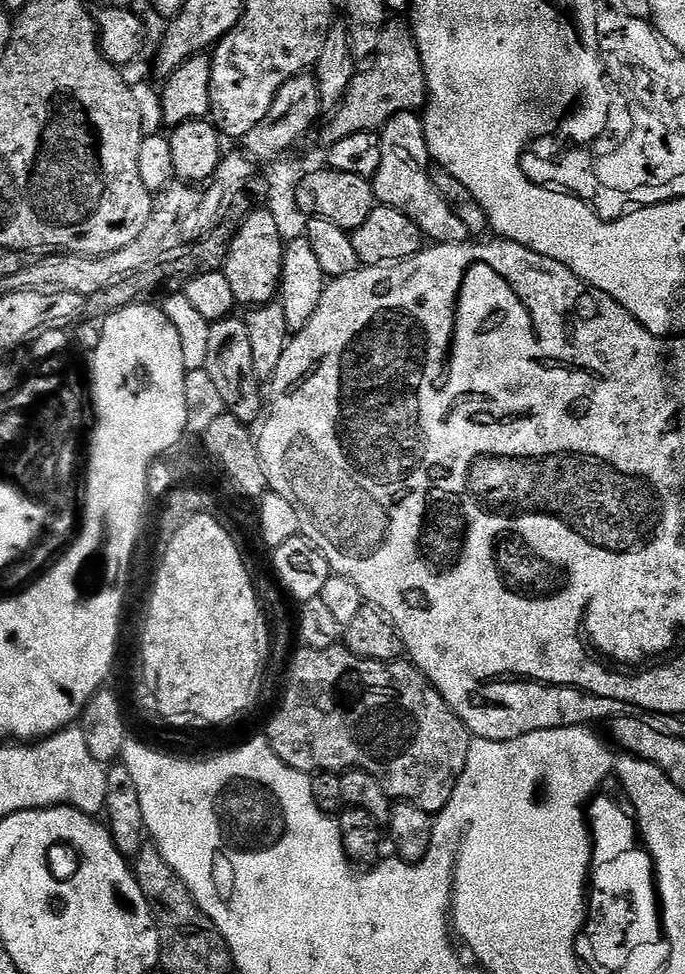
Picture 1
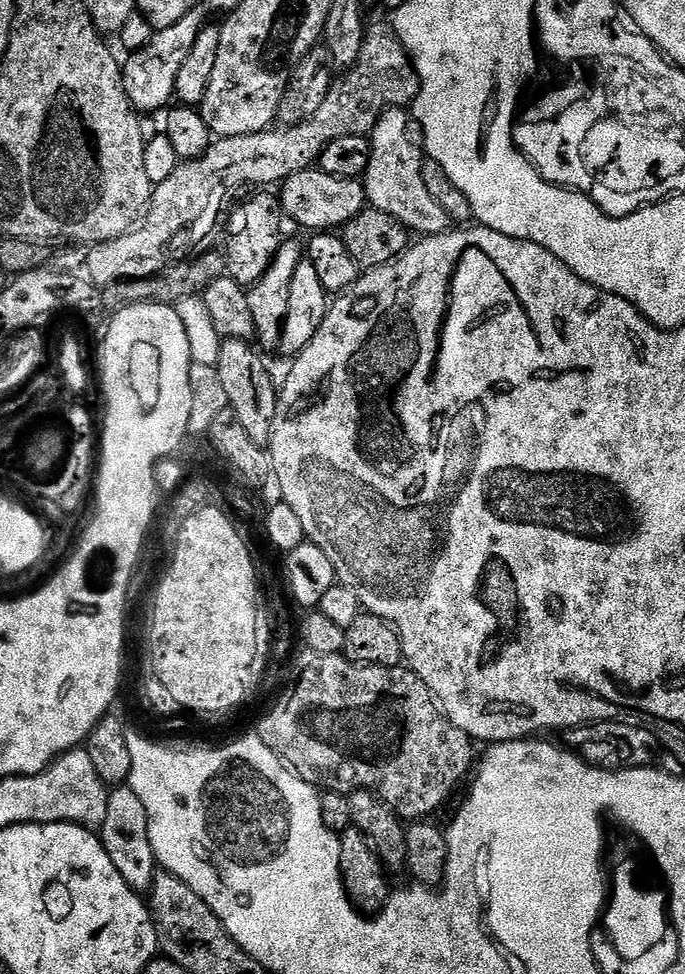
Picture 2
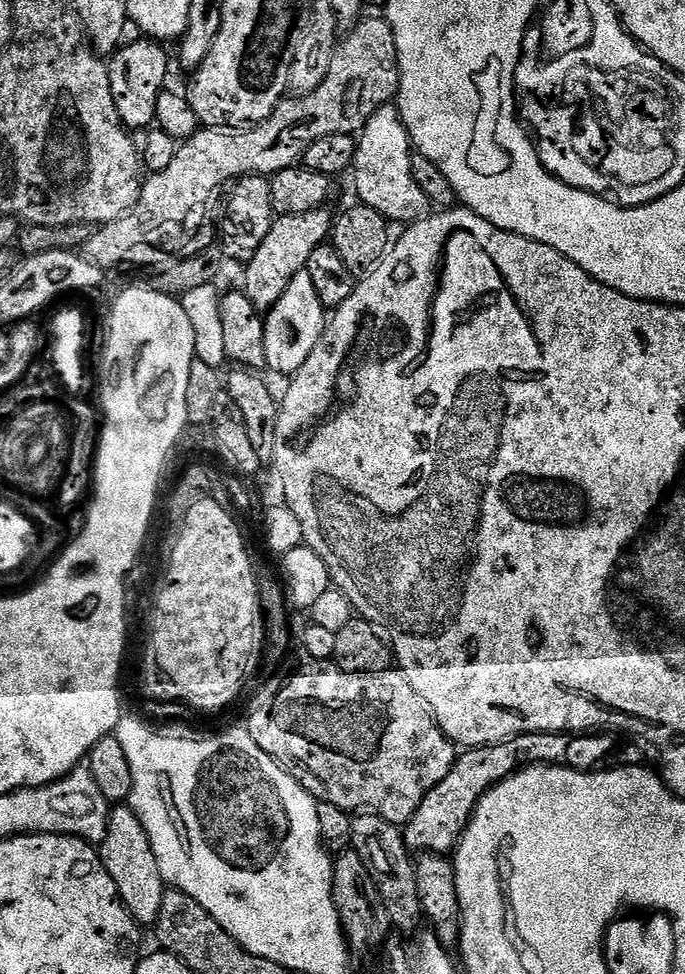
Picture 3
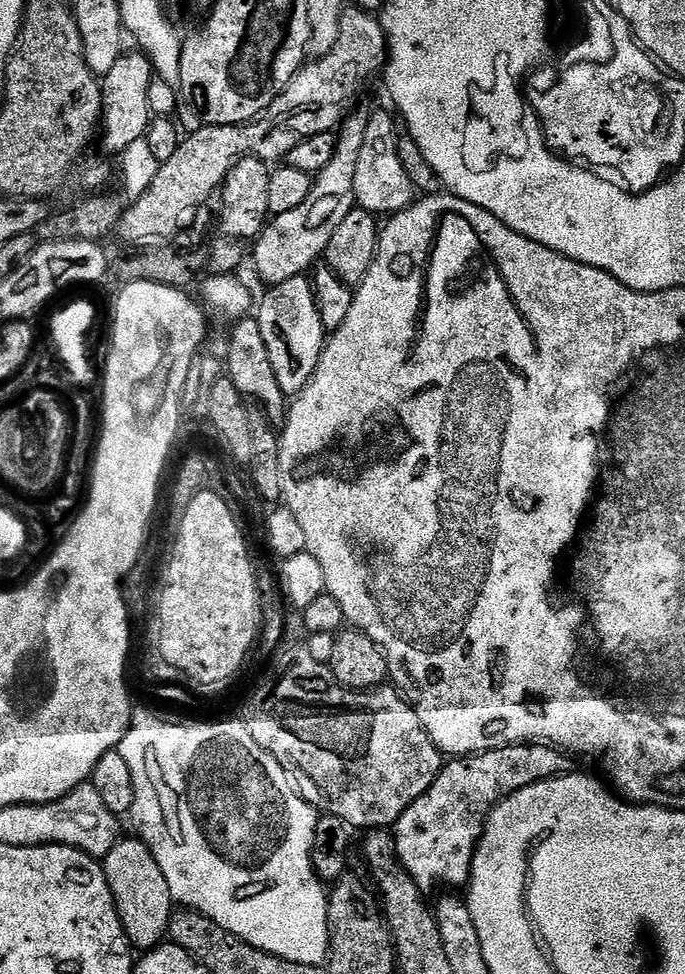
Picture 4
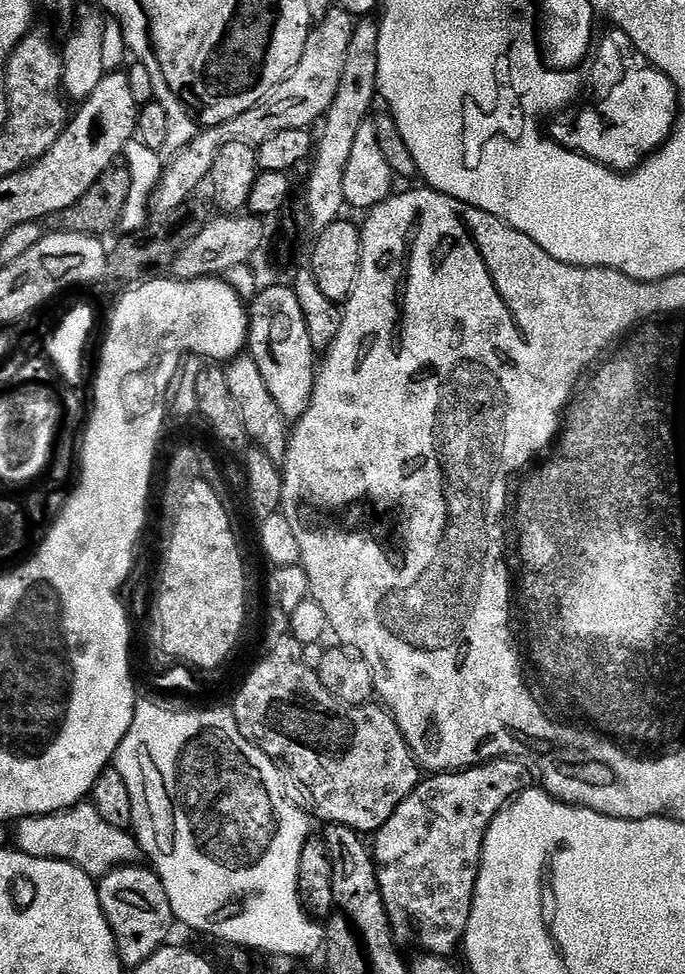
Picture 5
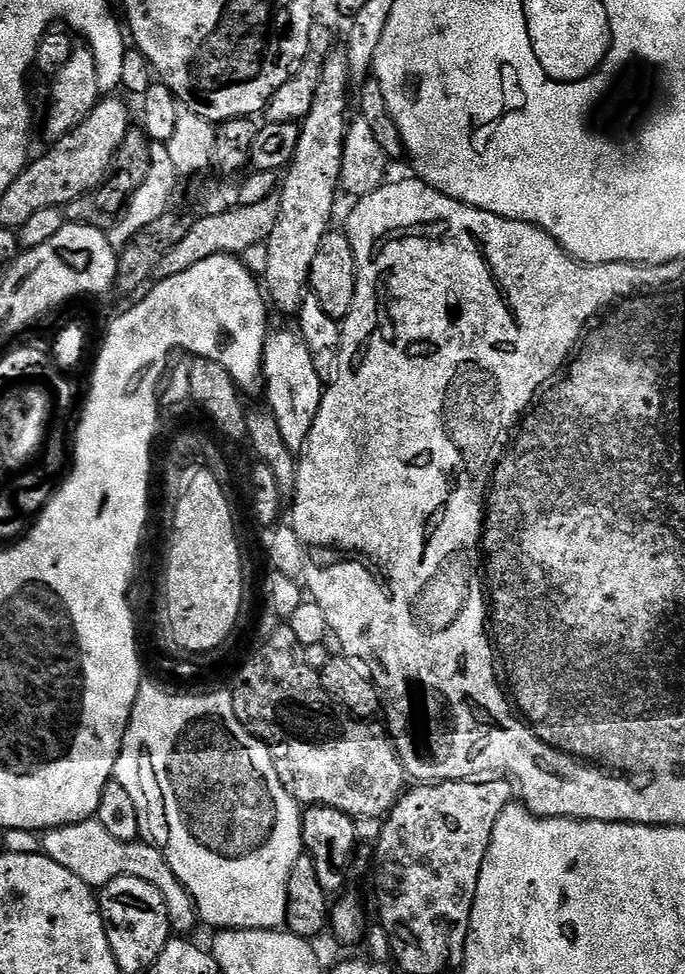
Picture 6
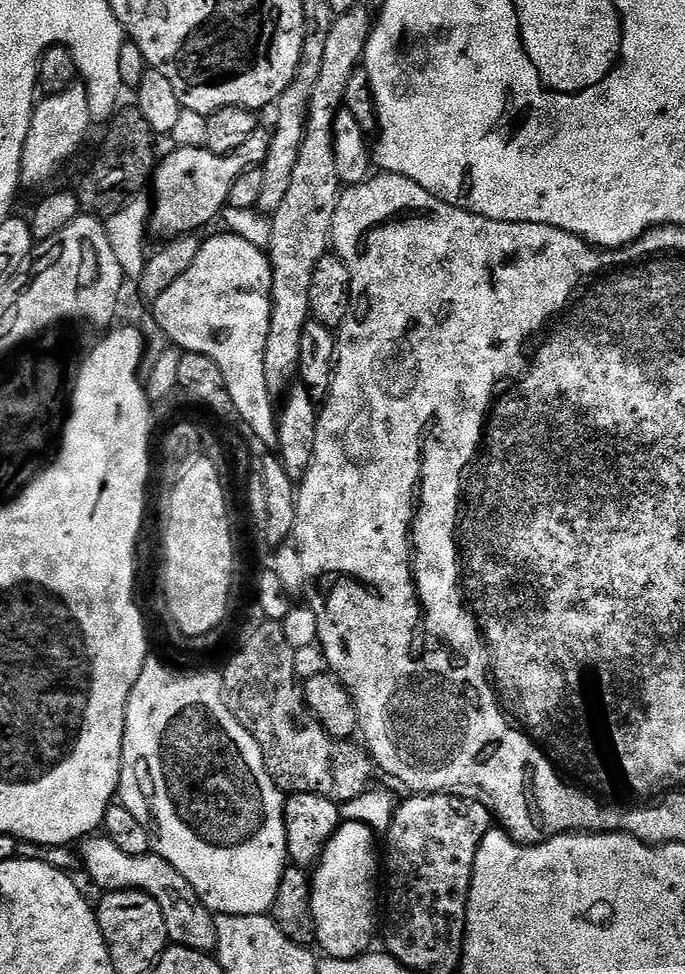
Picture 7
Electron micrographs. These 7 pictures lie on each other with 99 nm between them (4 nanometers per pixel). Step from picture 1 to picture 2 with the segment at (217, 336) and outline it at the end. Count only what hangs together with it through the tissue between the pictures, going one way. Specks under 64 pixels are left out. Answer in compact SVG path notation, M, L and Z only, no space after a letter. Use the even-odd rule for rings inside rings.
M238 338L221 339L218 362L215 367L228 396L229 407L234 410L239 422L245 427L246 434L253 439L254 444L265 449L271 445L274 414L277 413L278 390L263 358L265 359L249 341Z

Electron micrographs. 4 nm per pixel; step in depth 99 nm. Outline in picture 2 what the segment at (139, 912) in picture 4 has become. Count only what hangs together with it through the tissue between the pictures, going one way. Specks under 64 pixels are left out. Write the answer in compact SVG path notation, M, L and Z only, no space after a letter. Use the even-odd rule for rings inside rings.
M117 786L109 791L106 822L98 830L98 835L104 844L106 854L110 854L110 862L114 862L118 874L126 878L126 886L130 886L135 892L147 893L156 877L158 865L154 850L150 846L150 826L146 818L146 806L142 806L142 798L134 794L131 786Z

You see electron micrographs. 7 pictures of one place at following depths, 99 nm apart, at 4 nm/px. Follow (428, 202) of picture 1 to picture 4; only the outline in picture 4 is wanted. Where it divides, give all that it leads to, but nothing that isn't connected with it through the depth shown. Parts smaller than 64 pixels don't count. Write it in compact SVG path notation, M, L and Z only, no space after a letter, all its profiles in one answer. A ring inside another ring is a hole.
M373 111L369 115L366 138L362 138L362 154L358 154L358 167L354 169L357 205L381 218L401 212L414 202L412 180L404 169L404 160L400 157L399 150L396 149L396 128L392 125L393 113L389 112Z

